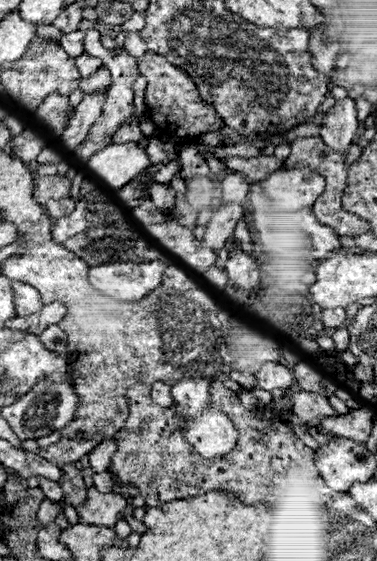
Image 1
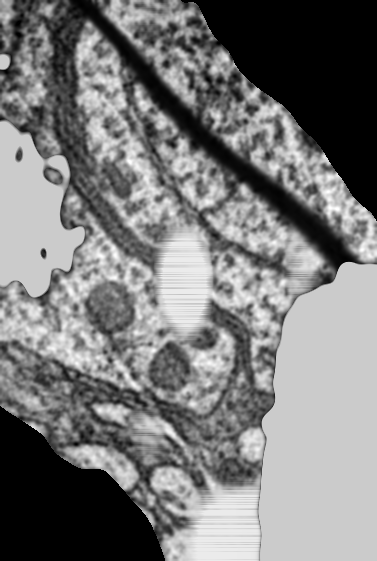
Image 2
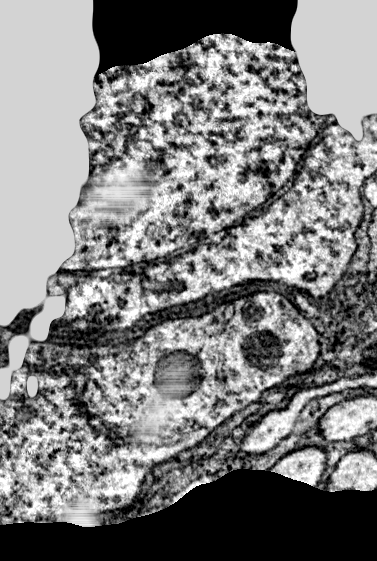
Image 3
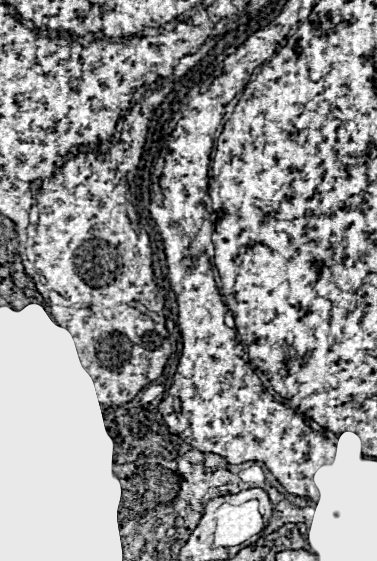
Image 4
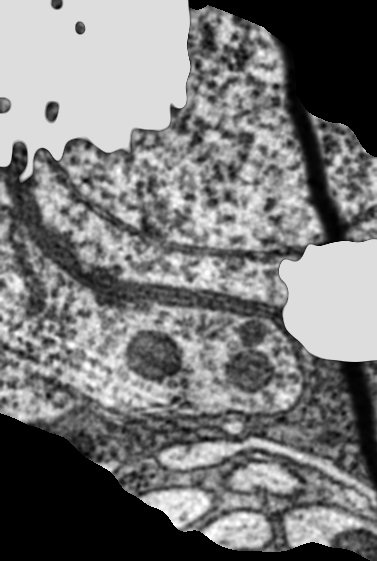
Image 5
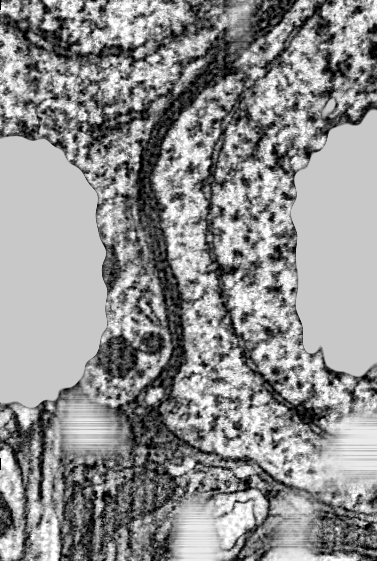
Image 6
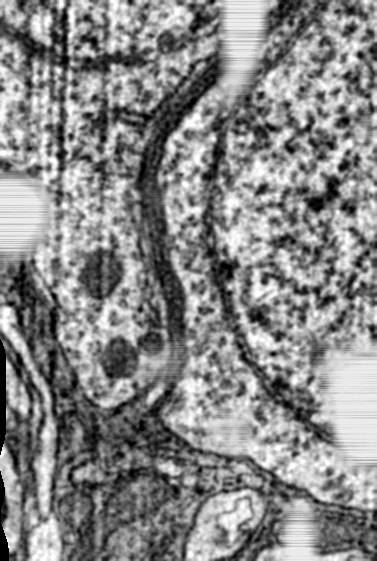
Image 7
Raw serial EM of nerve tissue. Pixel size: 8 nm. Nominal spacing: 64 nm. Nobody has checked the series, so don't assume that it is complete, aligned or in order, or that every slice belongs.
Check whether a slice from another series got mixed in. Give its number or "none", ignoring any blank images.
1

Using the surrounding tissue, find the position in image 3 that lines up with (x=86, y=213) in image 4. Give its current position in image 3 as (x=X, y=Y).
(x=134, y=390)

